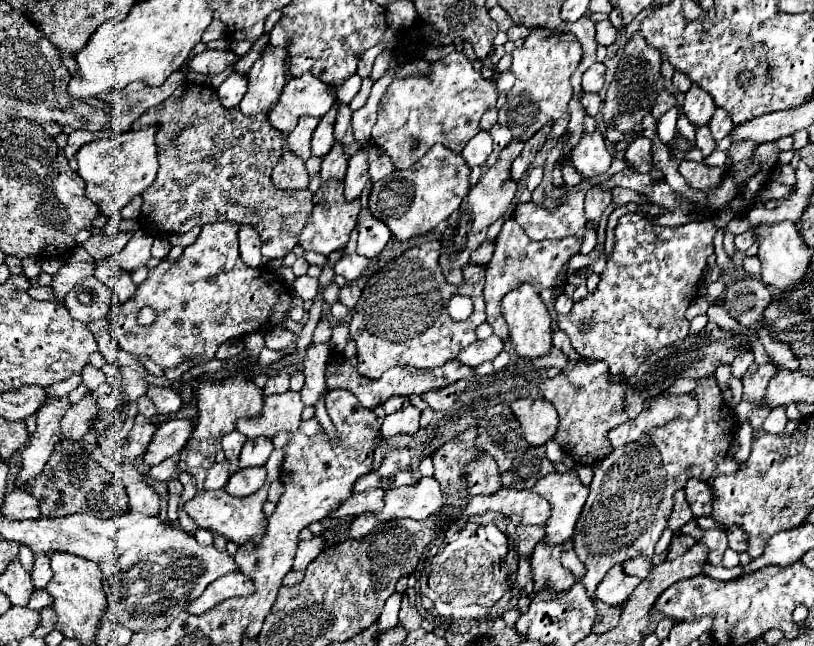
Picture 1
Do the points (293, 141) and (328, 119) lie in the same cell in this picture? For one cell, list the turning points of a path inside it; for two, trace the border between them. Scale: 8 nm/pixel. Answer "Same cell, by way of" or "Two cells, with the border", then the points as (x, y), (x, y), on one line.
Two cells, with the border (311, 156), (311, 140), (314, 131), (316, 130), (316, 127), (318, 127), (318, 125), (320, 124), (320, 118)

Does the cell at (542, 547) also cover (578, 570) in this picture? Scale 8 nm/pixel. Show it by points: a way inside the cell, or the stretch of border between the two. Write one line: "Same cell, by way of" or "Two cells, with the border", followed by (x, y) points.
Two cells, with the border (564, 544), (565, 549), (562, 551), (561, 556), (562, 565), (569, 569), (578, 581)

